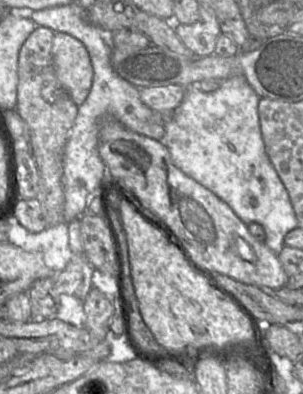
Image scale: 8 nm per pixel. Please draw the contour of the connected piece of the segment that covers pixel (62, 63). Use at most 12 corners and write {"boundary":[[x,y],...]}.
{"boundary":[[55,32],[52,57],[58,80],[83,104],[94,76],[86,47]]}

